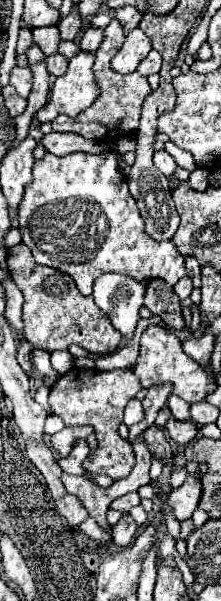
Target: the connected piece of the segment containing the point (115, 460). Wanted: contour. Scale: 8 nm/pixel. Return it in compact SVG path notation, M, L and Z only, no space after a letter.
M78 367L60 375L58 381L50 387L50 397L48 397L50 409L64 421L66 427L70 425L94 427L98 447L96 451L90 451L90 455L84 459L82 467L86 471L108 475L114 481L130 475L134 467L134 453L130 451L130 443L118 435L118 425L122 423L122 413L126 403L134 399L140 389L142 387L138 383L138 377L132 371L122 371L122 369L98 371L98 369L78 369Z

